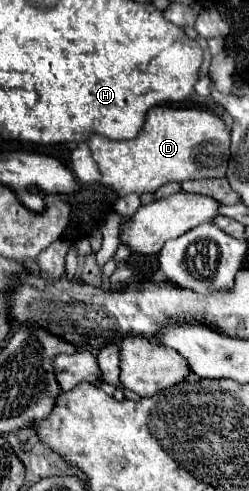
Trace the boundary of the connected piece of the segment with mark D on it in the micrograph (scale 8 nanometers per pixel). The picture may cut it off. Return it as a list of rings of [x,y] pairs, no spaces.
[[[158,105],[148,111],[146,123],[136,139],[132,141],[110,141],[104,135],[92,135],[88,141],[92,157],[98,161],[102,171],[102,185],[112,187],[118,195],[128,193],[152,193],[160,185],[170,181],[186,181],[186,179],[172,179],[172,177],[224,177],[230,157],[230,127],[224,123],[222,117],[214,115],[204,107],[168,107]]]

